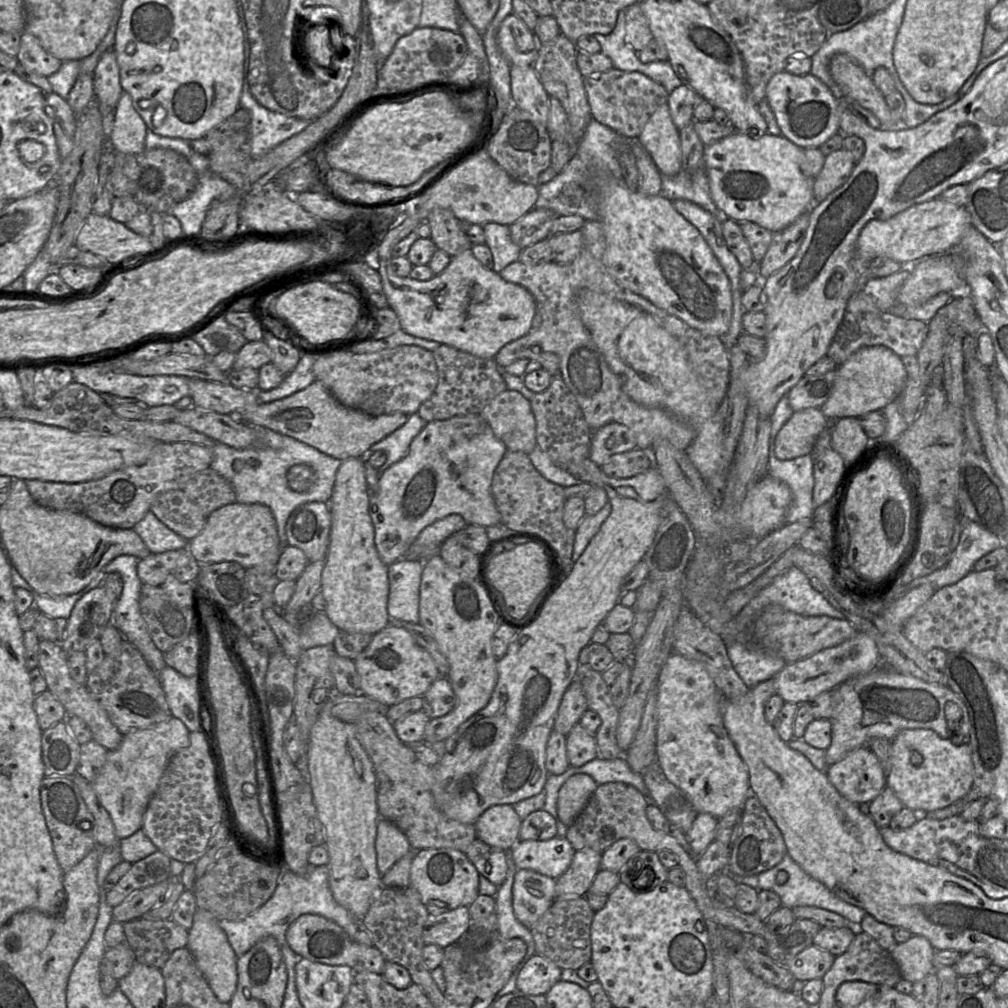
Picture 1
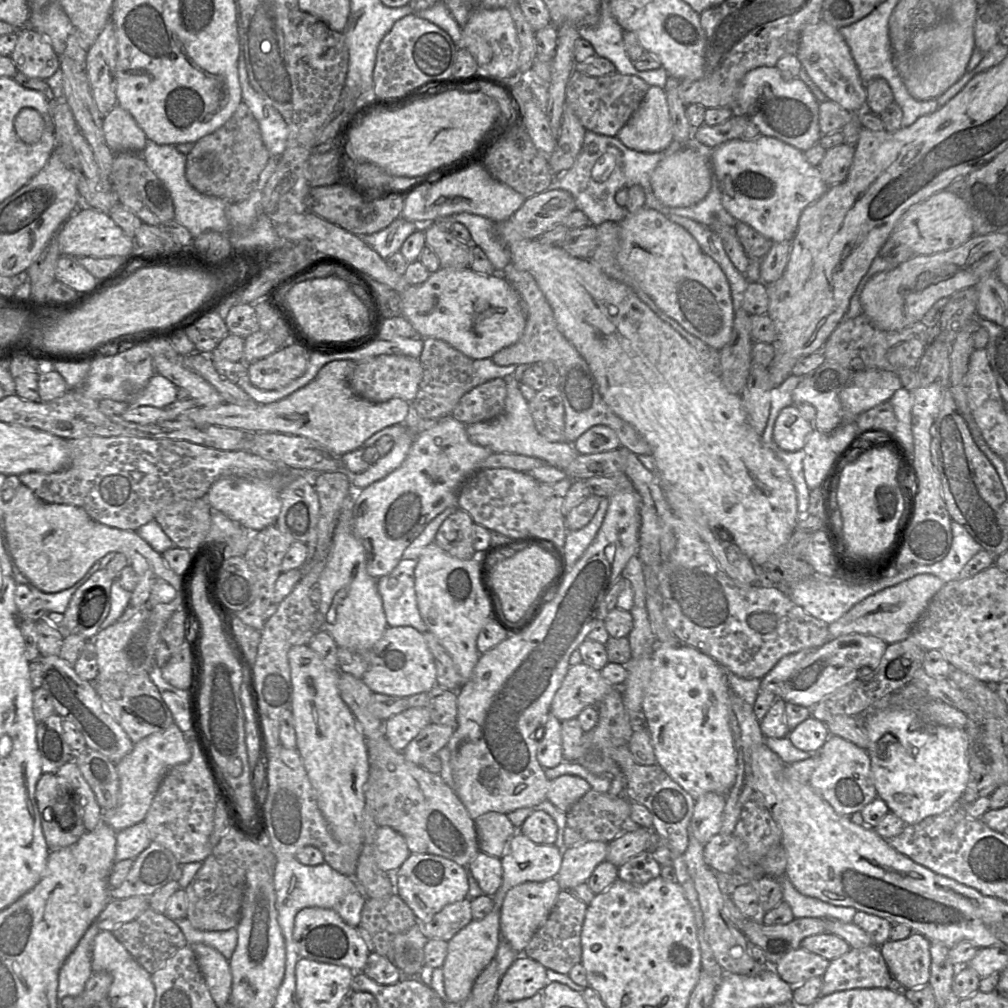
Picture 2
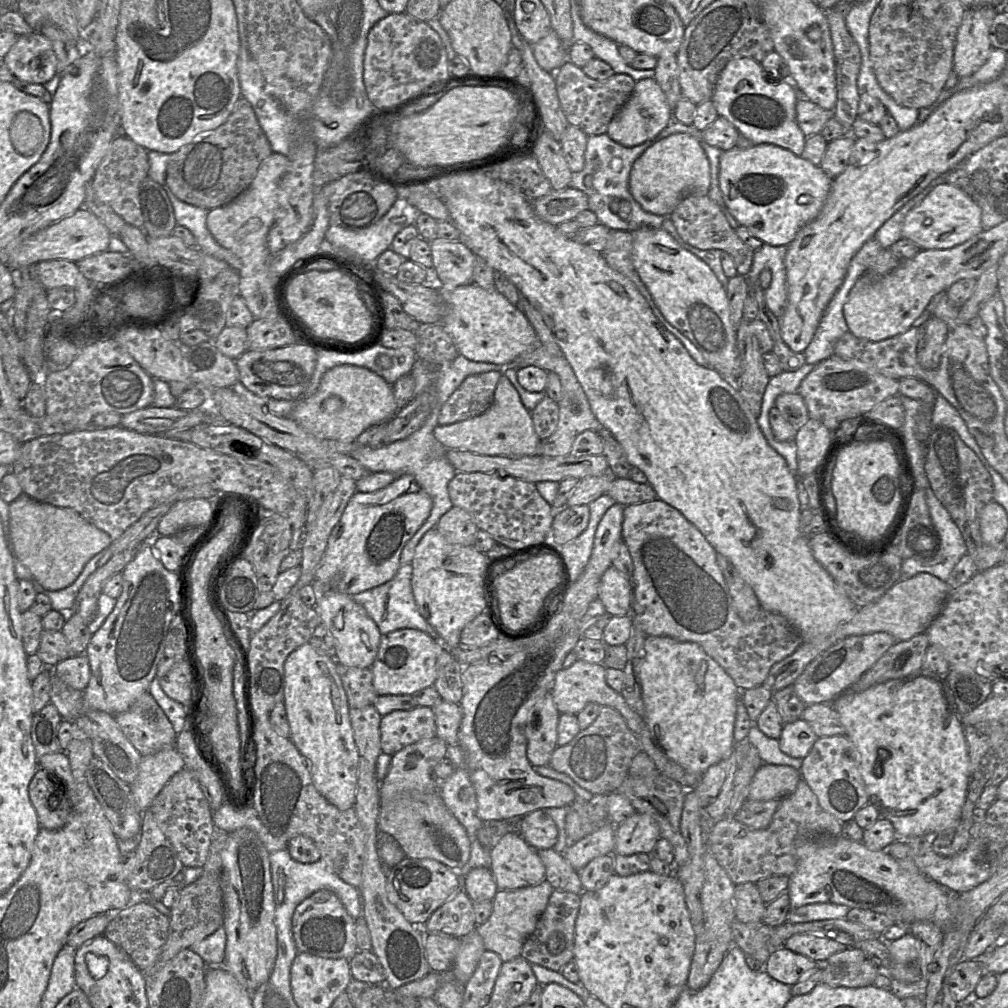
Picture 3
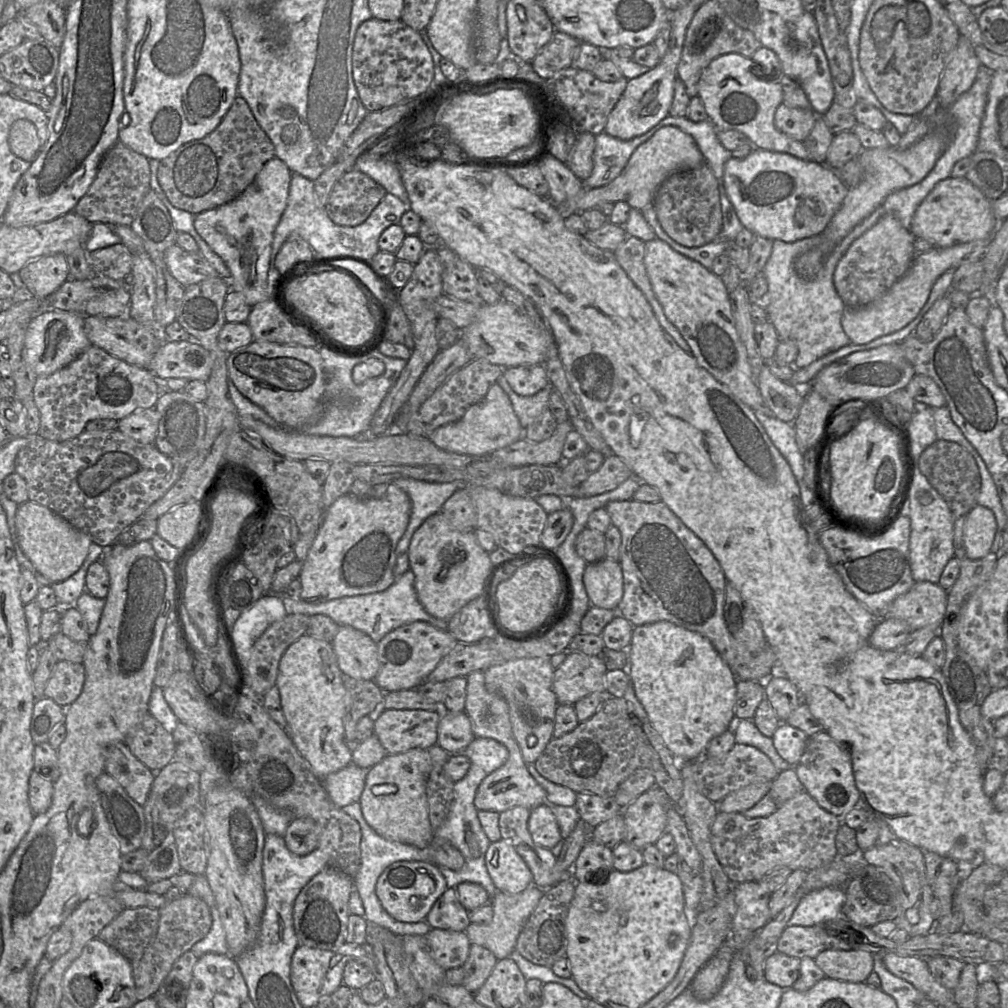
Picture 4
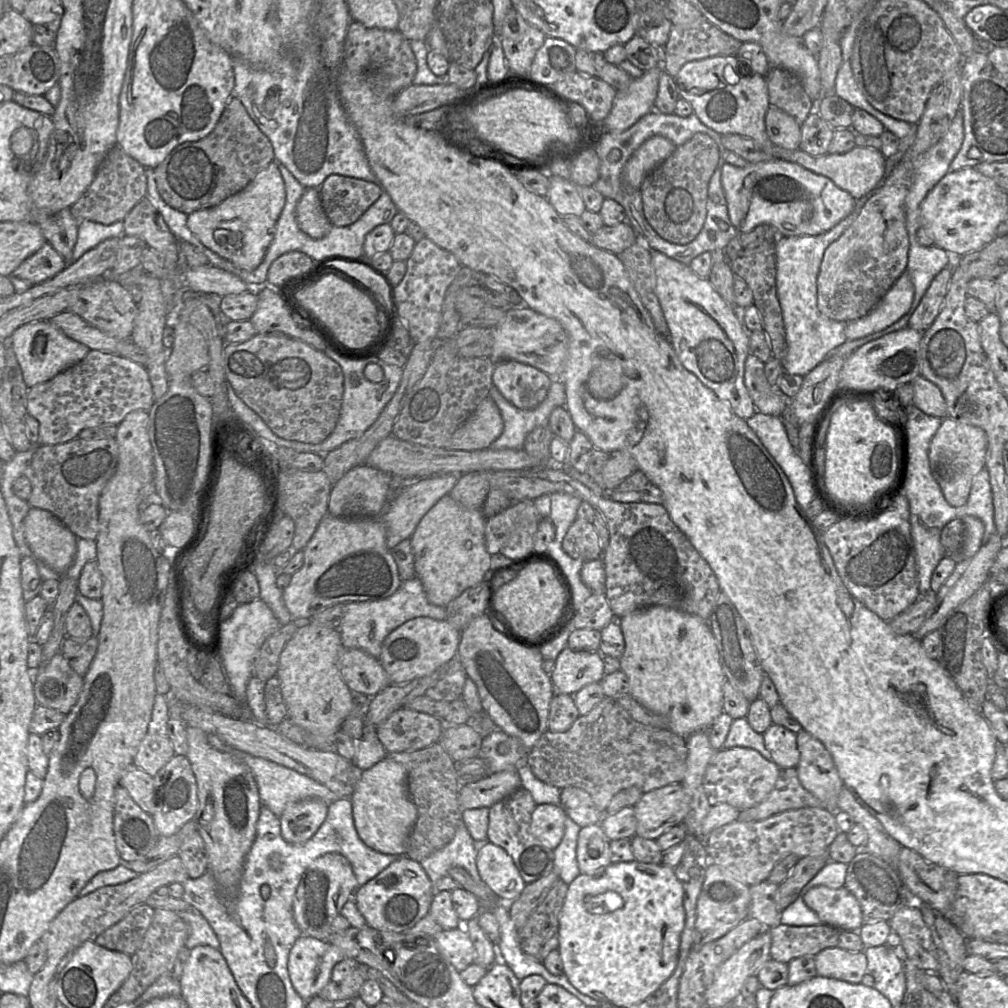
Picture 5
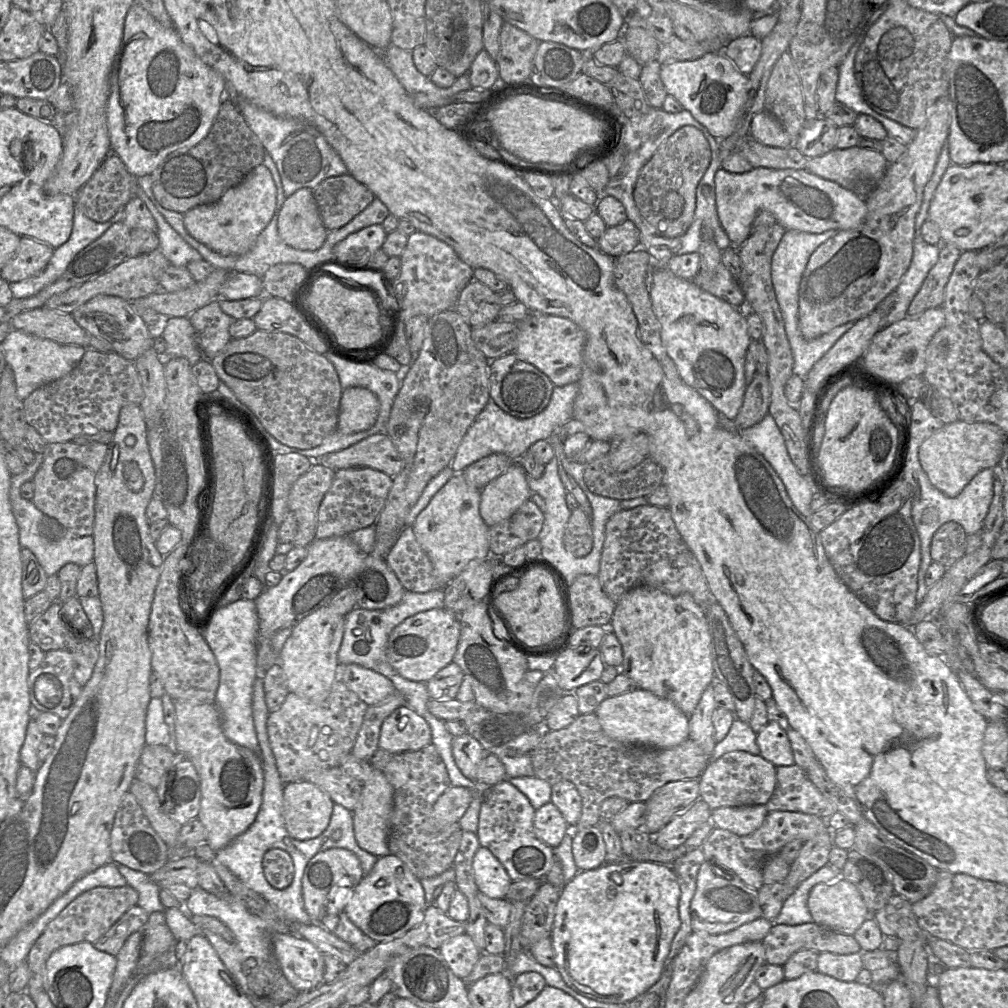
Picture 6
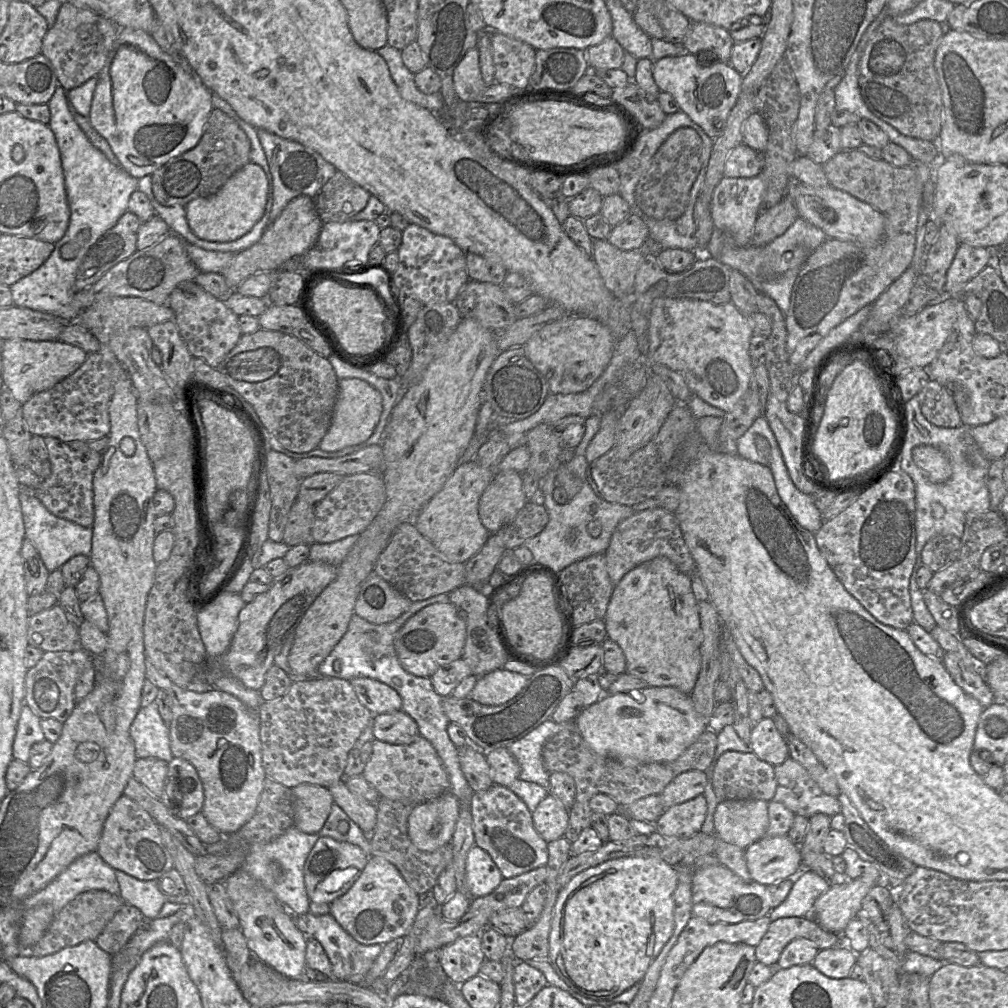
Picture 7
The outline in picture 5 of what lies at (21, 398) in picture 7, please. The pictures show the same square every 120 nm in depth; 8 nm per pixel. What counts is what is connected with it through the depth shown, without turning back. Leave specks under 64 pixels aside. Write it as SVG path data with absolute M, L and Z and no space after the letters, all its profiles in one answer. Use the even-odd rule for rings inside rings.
M50 320L32 322L19 327L10 337L28 388L51 380L59 373L82 361L90 349L64 334Z

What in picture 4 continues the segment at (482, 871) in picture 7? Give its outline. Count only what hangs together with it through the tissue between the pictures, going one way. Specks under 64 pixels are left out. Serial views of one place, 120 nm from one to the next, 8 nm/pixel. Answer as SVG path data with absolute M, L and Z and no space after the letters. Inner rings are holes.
M506 840L491 842L485 865L496 889L507 894L523 892L533 884L533 876L522 857Z

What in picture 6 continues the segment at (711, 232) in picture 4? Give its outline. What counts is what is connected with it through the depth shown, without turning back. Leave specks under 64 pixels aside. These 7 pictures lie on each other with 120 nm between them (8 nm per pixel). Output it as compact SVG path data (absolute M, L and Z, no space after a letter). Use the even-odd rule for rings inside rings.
M682 126L661 144L639 172L633 198L639 212L658 234L667 238L685 234L696 209L696 189L712 158L703 133L694 126Z

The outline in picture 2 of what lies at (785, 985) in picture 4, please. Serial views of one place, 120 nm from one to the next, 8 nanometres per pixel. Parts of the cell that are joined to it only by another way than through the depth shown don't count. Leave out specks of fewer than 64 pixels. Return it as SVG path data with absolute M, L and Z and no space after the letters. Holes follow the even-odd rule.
M801 947L786 953L775 965L769 965L791 986L797 986L812 977L822 977L829 961Z

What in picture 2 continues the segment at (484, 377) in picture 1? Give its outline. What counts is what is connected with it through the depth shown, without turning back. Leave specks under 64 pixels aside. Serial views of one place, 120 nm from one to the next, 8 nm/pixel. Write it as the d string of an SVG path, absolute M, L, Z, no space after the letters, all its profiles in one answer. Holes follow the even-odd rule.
M423 338L419 360L423 377L416 398L412 402L417 413L426 420L439 420L451 415L460 399L474 388L472 387L474 360L436 338Z

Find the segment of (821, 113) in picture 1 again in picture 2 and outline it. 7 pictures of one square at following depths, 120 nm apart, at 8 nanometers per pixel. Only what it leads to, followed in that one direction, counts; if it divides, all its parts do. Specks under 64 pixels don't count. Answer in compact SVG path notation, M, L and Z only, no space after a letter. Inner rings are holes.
M757 67L749 71L741 82L738 95L737 111L734 114L747 117L754 123L761 135L771 136L805 152L819 142L822 135L819 128L819 102L808 86L798 77L785 79L781 70L774 67Z

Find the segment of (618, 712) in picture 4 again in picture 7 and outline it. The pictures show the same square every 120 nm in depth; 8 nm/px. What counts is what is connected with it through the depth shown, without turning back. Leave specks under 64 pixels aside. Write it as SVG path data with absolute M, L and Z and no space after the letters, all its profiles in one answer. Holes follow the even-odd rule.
M575 721L569 722L566 728L548 738L542 748L544 768L550 774L553 772L567 773L575 781L576 797L569 809L569 823L564 838L572 843L584 829L591 827L593 810L589 801L594 795L599 793L610 795L623 808L641 798L660 795L679 774L691 770L707 771L714 758L716 746L717 734L707 729L672 762L626 766L613 757L603 756L592 750L583 739Z

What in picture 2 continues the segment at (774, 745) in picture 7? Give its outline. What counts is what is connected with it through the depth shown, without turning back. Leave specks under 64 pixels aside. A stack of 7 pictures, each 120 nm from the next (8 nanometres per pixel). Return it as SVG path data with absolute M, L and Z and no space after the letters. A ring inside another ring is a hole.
M812 715L787 735L796 748L816 754L829 736L830 733L826 724Z

